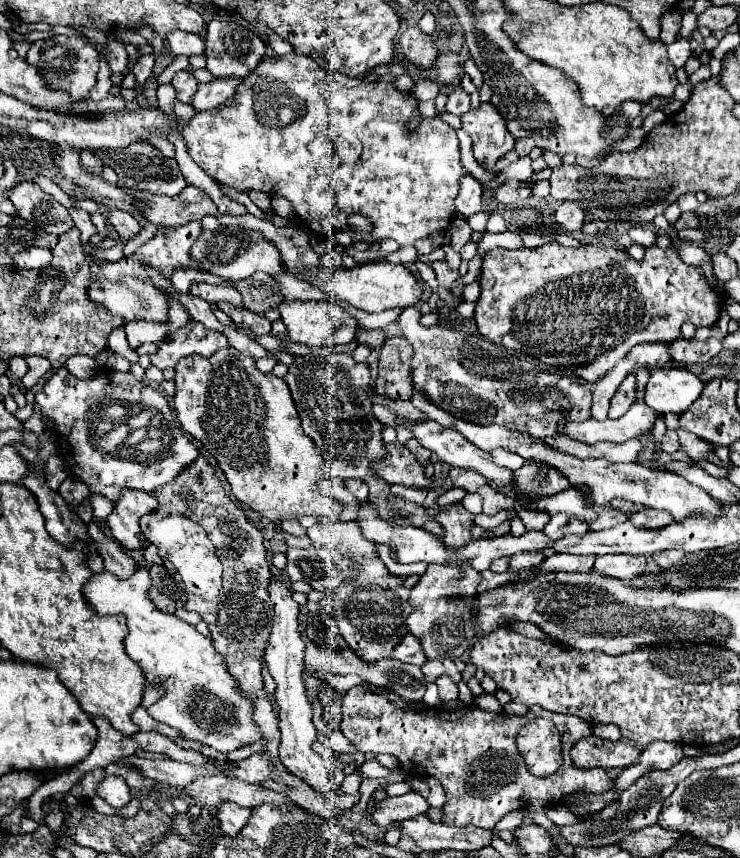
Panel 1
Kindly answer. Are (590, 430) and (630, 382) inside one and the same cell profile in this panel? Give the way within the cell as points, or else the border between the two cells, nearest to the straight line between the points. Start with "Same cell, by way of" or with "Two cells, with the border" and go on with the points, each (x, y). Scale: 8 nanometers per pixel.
Two cells, with the border (608, 418), (621, 418), (637, 401)

